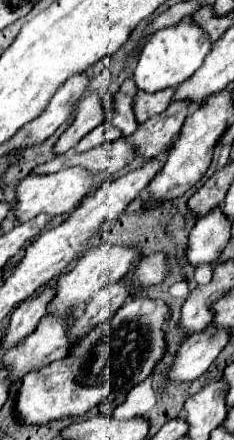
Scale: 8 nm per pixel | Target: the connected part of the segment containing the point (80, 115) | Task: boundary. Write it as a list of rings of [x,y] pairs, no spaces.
[[[86,95],[76,103],[74,111],[74,121],[70,127],[60,135],[60,139],[54,145],[56,155],[64,155],[70,151],[86,133],[90,133],[94,127],[104,123],[104,109],[102,109],[102,99],[94,95]]]

